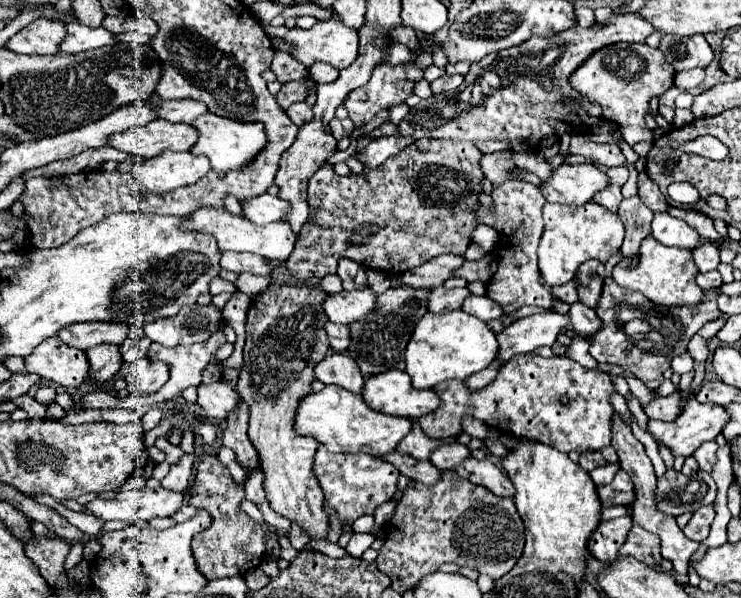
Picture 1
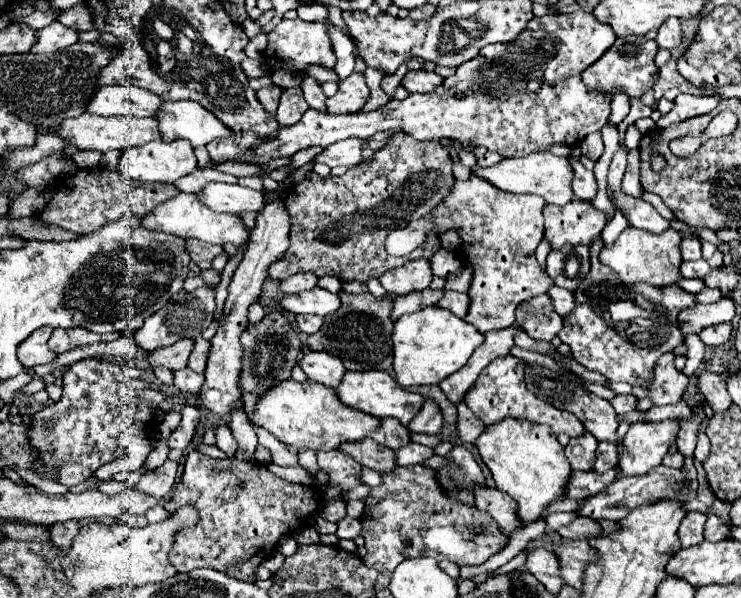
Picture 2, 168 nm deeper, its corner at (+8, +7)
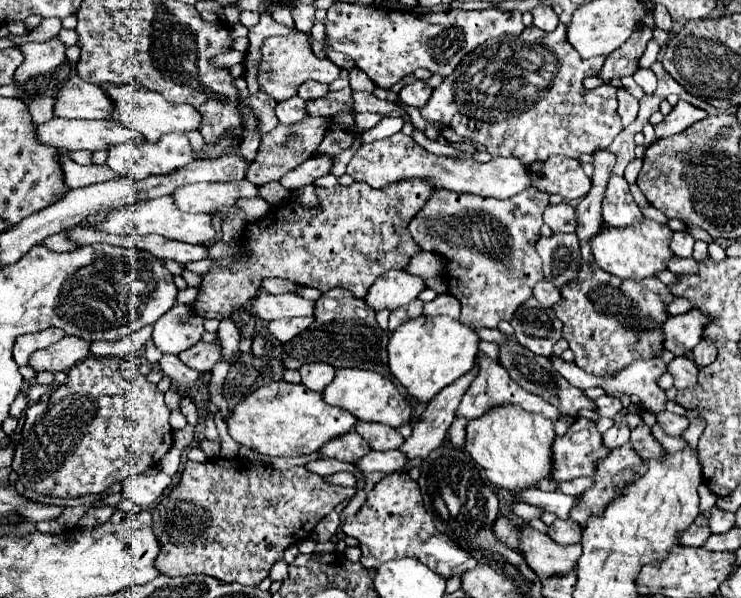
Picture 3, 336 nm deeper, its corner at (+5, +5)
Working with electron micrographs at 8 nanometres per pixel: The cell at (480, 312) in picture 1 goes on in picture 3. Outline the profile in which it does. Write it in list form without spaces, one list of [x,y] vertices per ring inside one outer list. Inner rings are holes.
[[[441,294],[441,296],[437,296],[435,300],[431,300],[431,302],[427,302],[423,306],[425,316],[445,314],[445,316],[451,316],[453,320],[459,320],[459,310],[461,310],[459,300],[455,296],[451,296],[451,294]]]

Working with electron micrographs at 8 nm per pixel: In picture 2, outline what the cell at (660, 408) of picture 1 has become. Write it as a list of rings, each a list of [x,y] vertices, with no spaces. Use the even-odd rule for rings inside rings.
[[[620,394],[612,400],[612,406],[618,414],[628,414],[628,412],[636,410],[636,402],[638,402],[638,398],[634,394]]]

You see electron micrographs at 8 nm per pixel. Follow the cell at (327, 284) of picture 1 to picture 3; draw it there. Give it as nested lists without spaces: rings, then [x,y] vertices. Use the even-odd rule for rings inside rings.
[[[265,278],[261,282],[261,290],[271,292],[271,294],[283,294],[283,292],[295,292],[299,286],[295,286],[293,282],[287,280],[279,280],[279,278]]]

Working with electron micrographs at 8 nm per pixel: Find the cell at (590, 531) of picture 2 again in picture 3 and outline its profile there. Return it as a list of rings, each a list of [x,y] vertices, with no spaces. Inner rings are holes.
[[[555,520],[549,530],[547,530],[549,538],[553,538],[555,542],[563,544],[563,546],[571,546],[571,544],[579,544],[581,542],[581,528],[577,522],[573,520]]]

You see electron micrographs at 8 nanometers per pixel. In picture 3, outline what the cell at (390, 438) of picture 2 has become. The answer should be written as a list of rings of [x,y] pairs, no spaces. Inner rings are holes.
[[[359,422],[355,430],[365,438],[371,450],[395,450],[403,444],[403,436],[391,426],[383,426],[375,422]]]

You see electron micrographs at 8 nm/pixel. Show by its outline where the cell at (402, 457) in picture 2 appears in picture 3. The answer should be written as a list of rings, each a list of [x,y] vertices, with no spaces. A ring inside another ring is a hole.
[[[387,450],[387,452],[367,452],[359,462],[353,462],[361,472],[385,472],[391,474],[407,464],[407,458],[399,454],[399,450]]]

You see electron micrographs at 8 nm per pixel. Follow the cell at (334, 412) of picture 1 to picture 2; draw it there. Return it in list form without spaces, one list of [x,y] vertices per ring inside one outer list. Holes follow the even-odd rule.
[[[284,380],[268,390],[256,404],[254,422],[272,432],[280,442],[288,444],[294,452],[298,450],[336,450],[344,442],[358,442],[368,438],[376,428],[380,428],[380,420],[368,416],[366,412],[356,412],[356,408],[348,408],[338,396],[334,388],[324,384],[306,380]]]

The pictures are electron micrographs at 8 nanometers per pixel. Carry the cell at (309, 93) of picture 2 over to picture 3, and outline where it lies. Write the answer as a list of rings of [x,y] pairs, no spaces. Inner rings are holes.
[[[313,80],[303,82],[303,84],[299,86],[299,96],[301,96],[303,100],[321,98],[321,96],[325,96],[327,92],[329,92],[329,86],[327,86],[327,84],[319,84],[319,82],[313,82]]]

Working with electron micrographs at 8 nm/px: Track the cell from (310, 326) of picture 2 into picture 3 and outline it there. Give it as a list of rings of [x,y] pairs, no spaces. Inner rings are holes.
[[[307,316],[307,318],[283,318],[283,320],[273,320],[267,328],[279,342],[289,342],[299,332],[307,330],[307,326],[311,322],[313,322],[311,316]]]

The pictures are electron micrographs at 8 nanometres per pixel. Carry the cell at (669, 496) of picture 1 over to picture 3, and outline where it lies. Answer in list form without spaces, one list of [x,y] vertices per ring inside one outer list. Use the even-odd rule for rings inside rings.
[[[539,488],[523,490],[523,494],[511,494],[515,502],[525,502],[531,506],[539,506],[541,510],[553,512],[559,518],[569,518],[569,510],[577,504],[577,496],[567,496],[561,492],[541,492]]]

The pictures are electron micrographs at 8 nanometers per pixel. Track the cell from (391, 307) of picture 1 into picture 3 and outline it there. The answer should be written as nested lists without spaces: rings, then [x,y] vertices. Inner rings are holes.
[[[333,288],[315,302],[313,324],[293,338],[291,342],[281,344],[281,362],[285,370],[299,370],[303,364],[325,362],[335,368],[367,368],[389,378],[405,396],[405,388],[389,374],[387,368],[387,342],[389,338],[377,326],[375,312],[365,304],[365,300],[357,300],[345,288]]]

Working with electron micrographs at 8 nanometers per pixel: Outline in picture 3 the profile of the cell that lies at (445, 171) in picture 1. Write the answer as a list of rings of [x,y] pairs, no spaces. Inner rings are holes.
[[[403,180],[389,184],[383,190],[369,188],[363,182],[355,182],[349,188],[335,184],[333,188],[315,188],[321,200],[319,210],[307,210],[291,200],[283,206],[275,206],[267,212],[267,216],[243,228],[239,256],[227,256],[215,260],[209,272],[201,276],[199,296],[191,302],[191,306],[203,318],[217,318],[217,320],[229,318],[233,308],[241,308],[251,298],[255,298],[263,278],[285,278],[299,286],[317,288],[319,292],[327,292],[339,286],[347,288],[355,298],[365,298],[367,290],[381,274],[385,274],[387,270],[403,270],[409,258],[419,252],[419,248],[405,248],[405,238],[409,238],[407,224],[427,202],[433,190],[435,188],[423,180]]]

